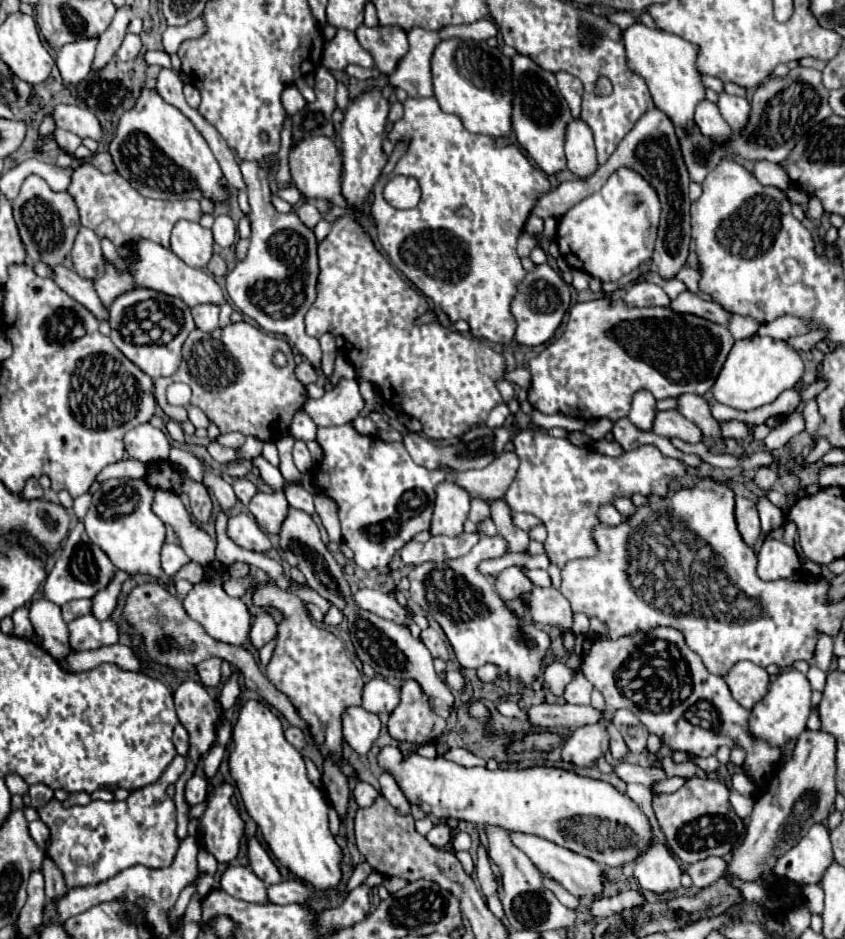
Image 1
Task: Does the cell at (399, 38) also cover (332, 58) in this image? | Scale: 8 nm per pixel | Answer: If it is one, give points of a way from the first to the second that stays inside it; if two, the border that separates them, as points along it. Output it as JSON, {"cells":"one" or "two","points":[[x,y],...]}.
{"cells":"two","points":[[354,32],[361,47],[371,54],[374,67]]}

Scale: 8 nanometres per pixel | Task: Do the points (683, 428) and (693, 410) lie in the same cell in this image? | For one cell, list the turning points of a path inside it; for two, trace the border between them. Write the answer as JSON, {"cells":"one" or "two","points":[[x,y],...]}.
{"cells":"two","points":[[676,409],[685,419],[689,419],[691,423],[695,423],[701,429],[704,442]]}

